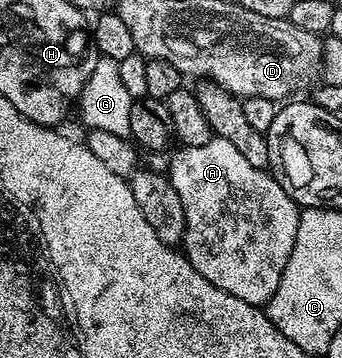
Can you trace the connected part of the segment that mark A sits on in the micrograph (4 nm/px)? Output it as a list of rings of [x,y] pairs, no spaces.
[[[213,136],[210,144],[180,146],[177,151],[172,163],[166,167],[166,173],[182,199],[182,212],[186,212],[183,254],[206,280],[210,280],[210,284],[230,292],[230,296],[238,296],[238,300],[246,300],[246,304],[263,307],[274,292],[278,292],[278,284],[282,284],[282,272],[286,272],[298,236],[301,207],[286,196],[279,178],[268,170],[254,168],[230,140]]]

